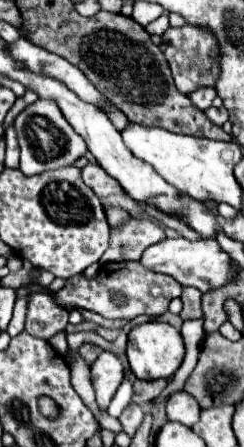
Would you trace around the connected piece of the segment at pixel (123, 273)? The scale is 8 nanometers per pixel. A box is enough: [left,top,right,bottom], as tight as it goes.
[53,261,181,319]

